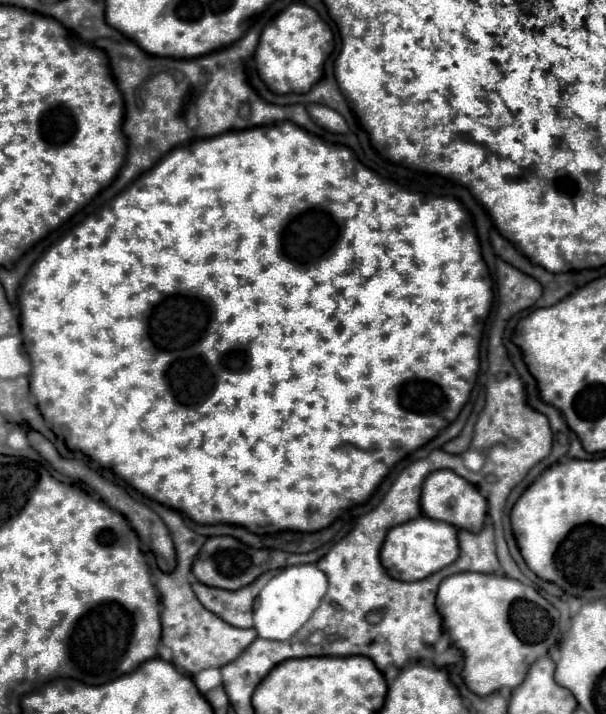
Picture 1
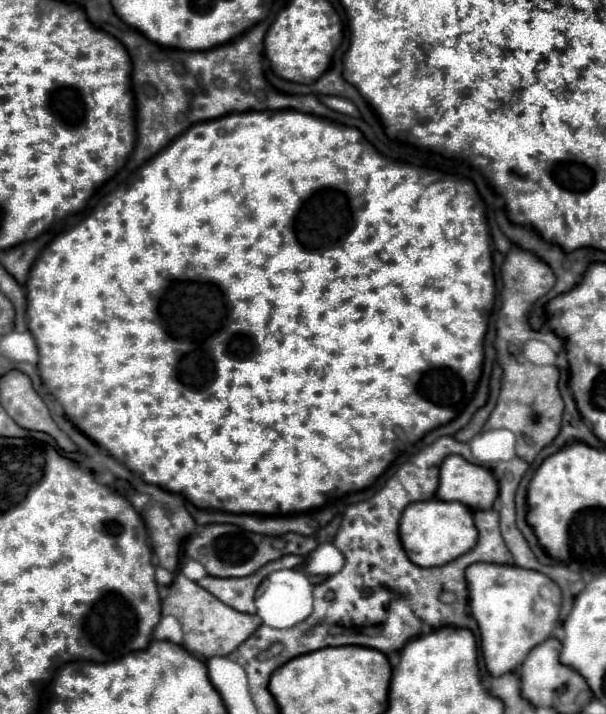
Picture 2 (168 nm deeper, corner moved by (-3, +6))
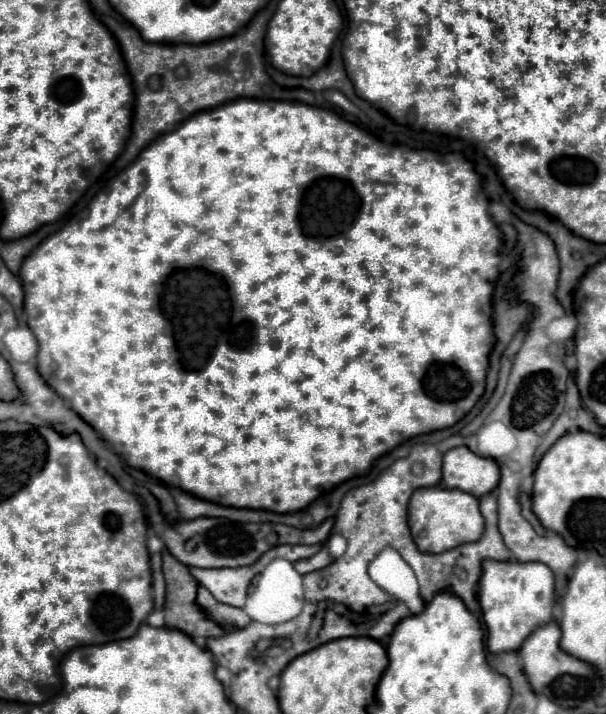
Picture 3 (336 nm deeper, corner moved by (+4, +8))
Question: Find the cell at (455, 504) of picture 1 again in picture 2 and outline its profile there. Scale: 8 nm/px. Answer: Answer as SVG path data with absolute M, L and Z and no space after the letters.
M448 456L440 466L436 498L442 502L464 502L472 510L490 510L498 486L490 470L466 462L462 456Z

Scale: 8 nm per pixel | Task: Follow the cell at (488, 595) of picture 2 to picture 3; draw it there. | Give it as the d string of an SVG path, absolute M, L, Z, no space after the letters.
M485 560L479 586L481 586L479 604L487 626L487 648L493 654L519 650L523 640L535 628L551 620L555 604L555 582L553 582L553 572L547 564Z

